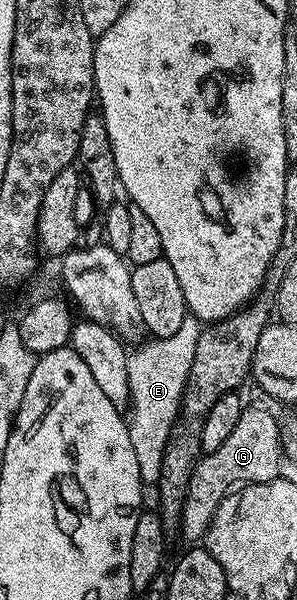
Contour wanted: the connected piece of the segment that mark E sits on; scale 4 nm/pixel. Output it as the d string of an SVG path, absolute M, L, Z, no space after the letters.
M188 316L182 322L181 329L173 332L173 336L151 338L135 348L140 350L132 349L128 353L127 368L131 400L125 421L129 440L133 444L133 452L137 456L137 468L141 468L144 483L158 483L161 476L165 448L175 430L175 423L181 417L185 384L189 376L189 368L193 364L193 352L197 352L197 340L203 329L198 318Z

